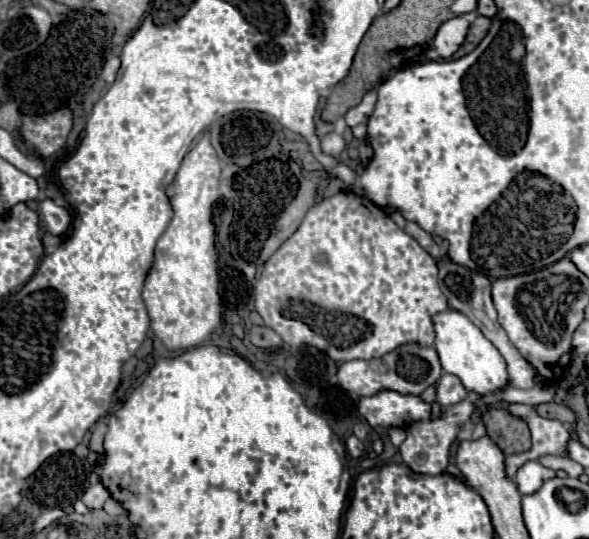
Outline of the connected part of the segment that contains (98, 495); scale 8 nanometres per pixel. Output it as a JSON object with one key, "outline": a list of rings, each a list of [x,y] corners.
{"outline":[[[92,484],[86,492],[84,492],[84,496],[82,496],[82,500],[84,500],[84,504],[90,508],[90,510],[100,510],[102,506],[104,506],[104,502],[108,500],[108,490],[102,486],[102,484]]]}

